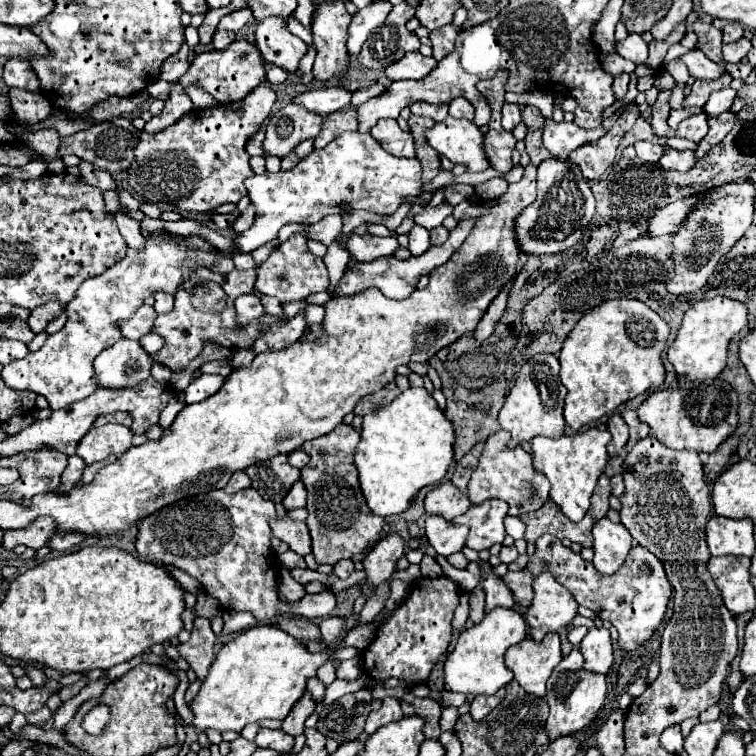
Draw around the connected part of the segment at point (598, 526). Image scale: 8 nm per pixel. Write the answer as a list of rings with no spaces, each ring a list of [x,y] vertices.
[[[602,517],[594,523],[594,567],[604,575],[614,575],[624,563],[632,537],[622,523],[612,523],[608,517]]]

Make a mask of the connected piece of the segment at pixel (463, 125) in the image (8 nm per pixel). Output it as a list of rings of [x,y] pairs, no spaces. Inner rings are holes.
[[[448,115],[426,133],[426,139],[440,155],[448,157],[454,165],[464,163],[472,173],[484,171],[490,165],[482,151],[484,135],[468,119],[454,119]]]

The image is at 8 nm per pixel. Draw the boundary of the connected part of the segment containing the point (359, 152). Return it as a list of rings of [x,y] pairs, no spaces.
[[[350,131],[342,133],[338,139],[330,141],[326,147],[314,149],[310,153],[310,157],[302,159],[290,171],[262,173],[262,175],[252,175],[246,179],[248,197],[256,205],[256,219],[248,231],[244,231],[242,235],[238,235],[234,239],[236,249],[240,253],[252,253],[260,245],[276,239],[280,227],[284,227],[286,223],[318,223],[326,215],[342,215],[350,209],[364,209],[364,211],[372,211],[376,215],[392,215],[406,197],[422,195],[424,185],[422,185],[420,177],[422,177],[420,161],[416,157],[406,159],[406,157],[390,155],[372,139],[370,133],[350,133]]]

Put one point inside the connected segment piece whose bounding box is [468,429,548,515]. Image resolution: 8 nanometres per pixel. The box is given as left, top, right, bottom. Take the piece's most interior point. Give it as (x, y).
(507, 474)

